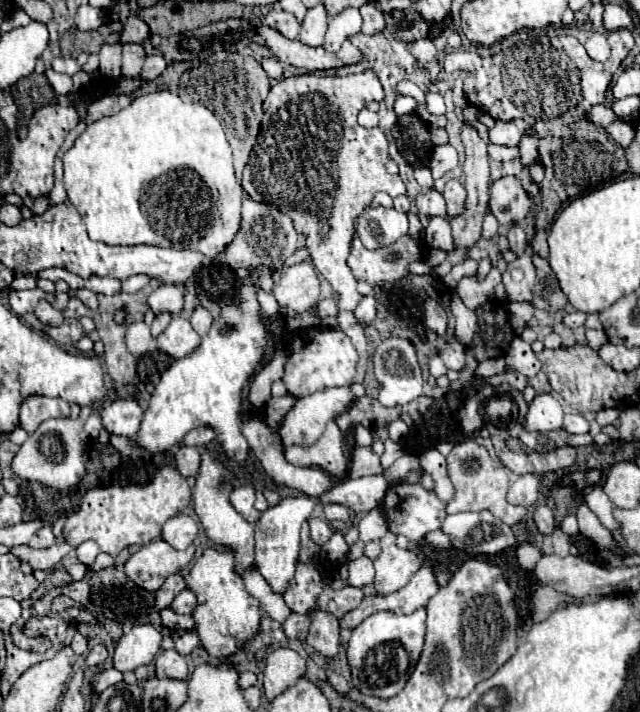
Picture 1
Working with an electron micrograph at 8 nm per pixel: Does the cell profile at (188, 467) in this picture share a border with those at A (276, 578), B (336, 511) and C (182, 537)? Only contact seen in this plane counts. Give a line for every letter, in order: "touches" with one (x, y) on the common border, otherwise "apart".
A: apart
B: apart
C: apart

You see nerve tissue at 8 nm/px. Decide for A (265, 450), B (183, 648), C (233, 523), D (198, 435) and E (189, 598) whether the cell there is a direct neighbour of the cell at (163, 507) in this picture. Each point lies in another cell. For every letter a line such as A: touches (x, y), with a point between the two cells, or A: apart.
A: apart
B: apart
C: touches (191, 496)
D: apart
E: apart

